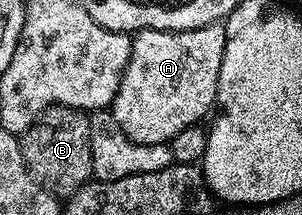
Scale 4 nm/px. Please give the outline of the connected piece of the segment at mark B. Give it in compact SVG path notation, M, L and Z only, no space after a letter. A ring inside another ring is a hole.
M53 106L43 117L29 126L20 140L20 149L29 172L40 181L42 187L51 191L57 198L67 198L75 194L79 188L93 179L90 162L90 126L88 116L79 108L61 108Z

